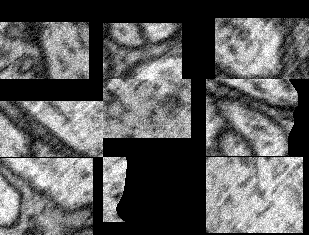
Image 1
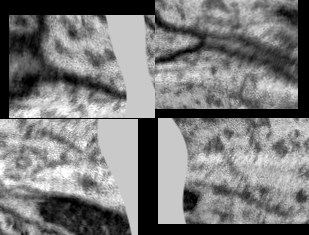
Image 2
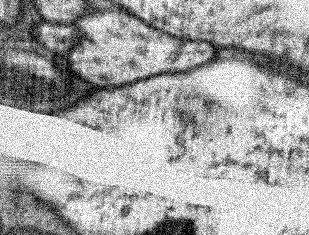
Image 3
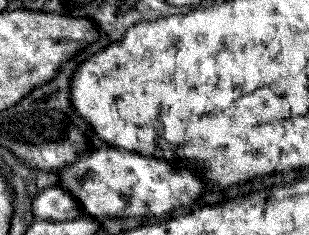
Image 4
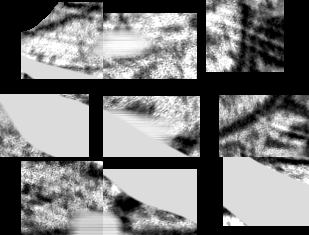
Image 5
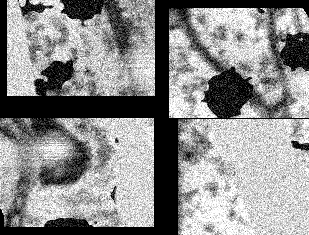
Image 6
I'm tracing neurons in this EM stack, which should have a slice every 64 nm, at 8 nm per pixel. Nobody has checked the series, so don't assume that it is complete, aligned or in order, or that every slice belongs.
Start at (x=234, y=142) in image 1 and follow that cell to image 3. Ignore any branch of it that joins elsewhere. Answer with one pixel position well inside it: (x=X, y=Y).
(x=59, y=39)

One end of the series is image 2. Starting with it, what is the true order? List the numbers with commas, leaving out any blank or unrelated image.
2, 6, 3, 5, 4, 1

